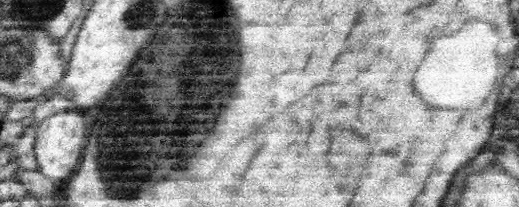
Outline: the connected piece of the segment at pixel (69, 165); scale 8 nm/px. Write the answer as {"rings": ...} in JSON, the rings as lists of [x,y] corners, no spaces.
{"rings":[[[60,109],[35,122],[32,148],[37,168],[53,181],[61,182],[75,169],[81,148],[85,145],[89,128],[89,113],[78,109]]]}

